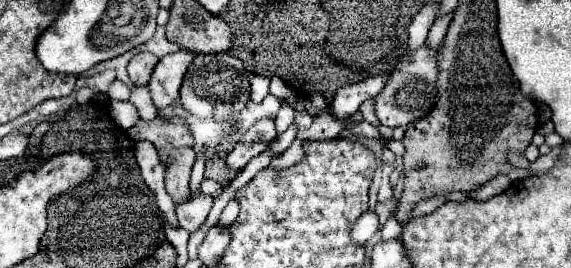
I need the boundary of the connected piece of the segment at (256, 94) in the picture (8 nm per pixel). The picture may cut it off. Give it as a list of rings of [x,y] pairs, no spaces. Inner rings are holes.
[[[254,76],[252,80],[250,80],[250,100],[254,100],[254,102],[260,102],[266,94],[268,94],[268,84],[270,84],[270,80],[268,78],[264,78],[264,76]]]

